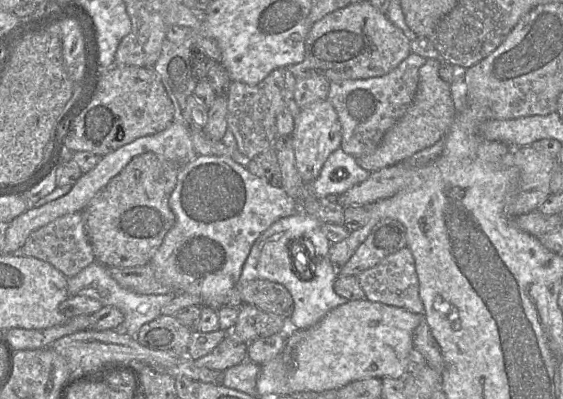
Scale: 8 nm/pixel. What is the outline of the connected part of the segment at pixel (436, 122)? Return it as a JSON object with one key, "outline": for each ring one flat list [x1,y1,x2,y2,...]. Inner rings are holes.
{"outline":[[428,58,419,69,417,91,406,113,385,133,373,154,354,159,369,172,400,164,415,153,445,139,455,116,451,87,439,76,439,60]]}

